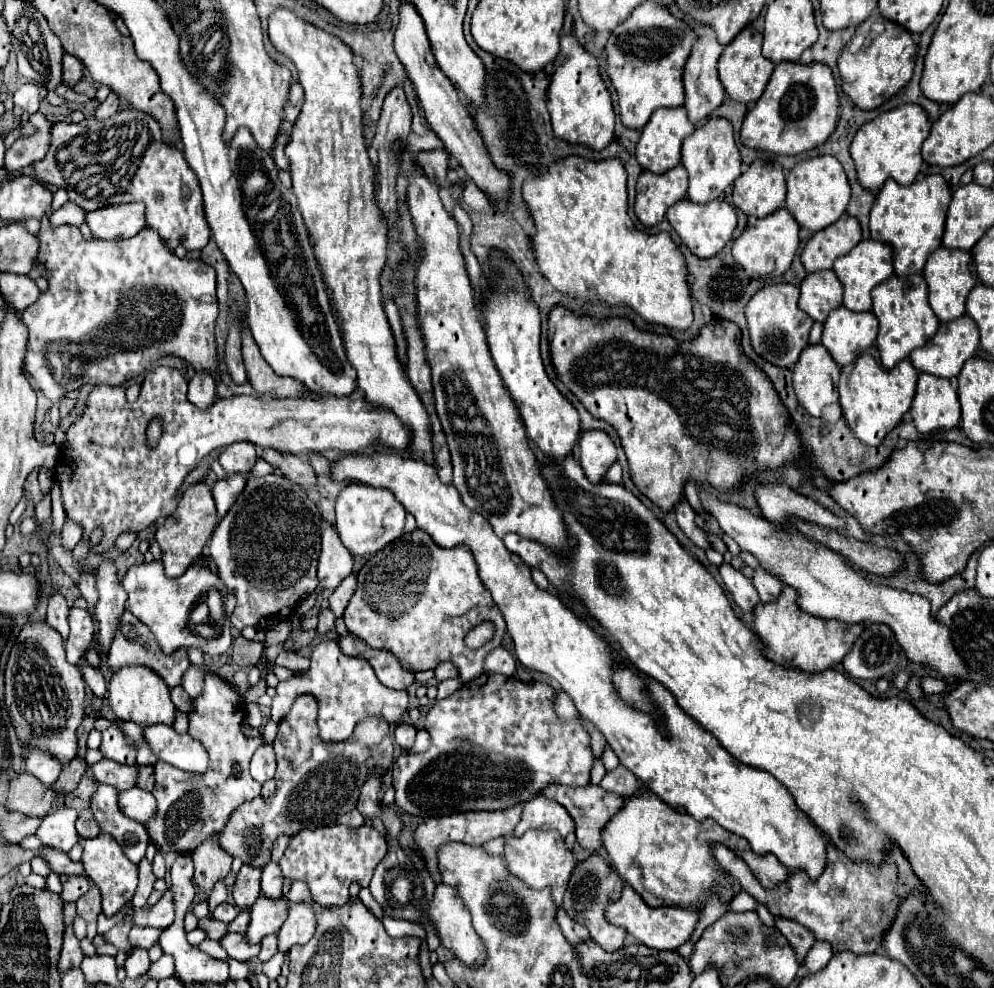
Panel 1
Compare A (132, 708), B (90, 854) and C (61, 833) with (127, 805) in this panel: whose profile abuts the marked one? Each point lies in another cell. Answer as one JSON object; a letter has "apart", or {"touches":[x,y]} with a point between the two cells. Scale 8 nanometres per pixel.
{"A":"apart","B":"apart","C":"apart"}

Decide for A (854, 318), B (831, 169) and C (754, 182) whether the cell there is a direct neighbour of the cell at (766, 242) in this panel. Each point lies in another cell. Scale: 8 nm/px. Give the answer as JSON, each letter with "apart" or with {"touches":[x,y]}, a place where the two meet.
{"A":"apart","B":{"touches":[792,216]},"C":{"touches":[766,215]}}

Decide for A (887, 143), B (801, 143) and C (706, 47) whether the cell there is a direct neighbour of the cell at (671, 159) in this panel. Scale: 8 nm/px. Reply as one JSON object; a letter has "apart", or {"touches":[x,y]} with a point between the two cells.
{"A":"apart","B":"apart","C":{"touches":[688,117]}}

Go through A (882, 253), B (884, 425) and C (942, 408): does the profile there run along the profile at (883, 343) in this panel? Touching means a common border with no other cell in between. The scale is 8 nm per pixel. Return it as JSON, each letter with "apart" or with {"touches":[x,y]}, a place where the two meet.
{"A":{"touches":[875,288]},"B":{"touches":[885,365]},"C":"apart"}

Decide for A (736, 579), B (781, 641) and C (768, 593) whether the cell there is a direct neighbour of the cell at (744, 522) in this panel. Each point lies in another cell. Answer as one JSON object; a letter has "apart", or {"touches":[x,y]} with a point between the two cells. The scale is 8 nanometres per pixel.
{"A":"apart","B":{"touches":[816,615]},"C":{"touches":[773,575]}}

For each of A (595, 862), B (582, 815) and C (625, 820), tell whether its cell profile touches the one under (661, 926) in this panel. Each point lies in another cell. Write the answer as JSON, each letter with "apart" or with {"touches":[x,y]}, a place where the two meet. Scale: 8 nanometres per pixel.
{"A":{"touches":[609,905]},"B":"apart","C":{"touches":[658,906]}}

